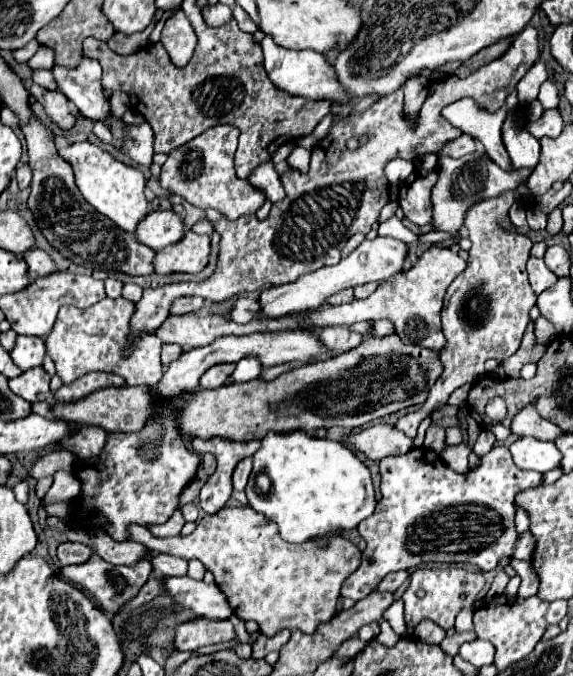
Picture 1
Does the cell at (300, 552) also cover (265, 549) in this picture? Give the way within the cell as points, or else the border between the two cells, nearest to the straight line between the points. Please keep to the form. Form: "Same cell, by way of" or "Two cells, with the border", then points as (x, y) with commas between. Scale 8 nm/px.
Same cell, by way of (282, 555)

